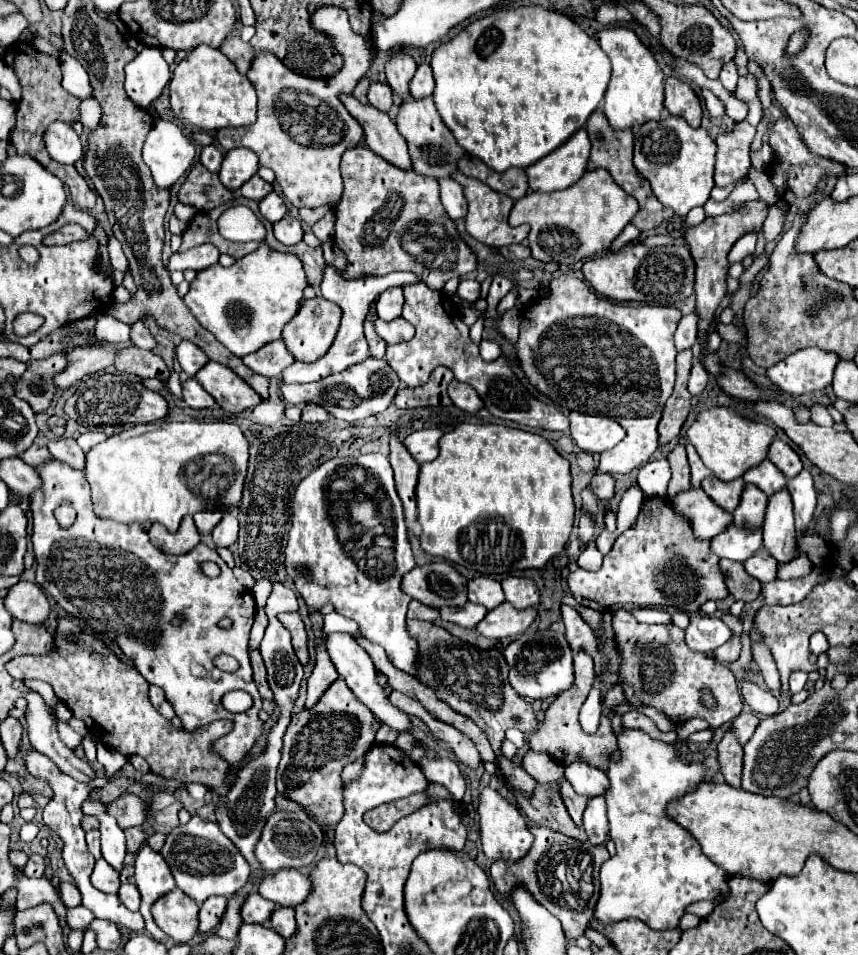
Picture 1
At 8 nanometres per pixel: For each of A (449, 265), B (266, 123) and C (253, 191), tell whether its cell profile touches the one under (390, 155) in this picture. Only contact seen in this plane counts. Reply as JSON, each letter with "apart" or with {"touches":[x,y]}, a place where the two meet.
{"A":{"touches":[386,160]},"B":{"touches":[349,111]},"C":"apart"}

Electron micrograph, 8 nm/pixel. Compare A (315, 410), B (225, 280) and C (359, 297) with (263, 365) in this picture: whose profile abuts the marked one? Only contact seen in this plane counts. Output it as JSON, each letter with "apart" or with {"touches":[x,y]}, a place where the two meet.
{"A":"apart","B":{"touches":[261,347]},"C":{"touches":[285,367]}}

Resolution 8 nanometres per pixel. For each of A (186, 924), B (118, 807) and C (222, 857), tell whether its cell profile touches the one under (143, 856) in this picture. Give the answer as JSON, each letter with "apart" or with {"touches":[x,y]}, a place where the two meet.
{"A":{"touches":[153,917]},"B":"apart","C":{"touches":[169,868]}}

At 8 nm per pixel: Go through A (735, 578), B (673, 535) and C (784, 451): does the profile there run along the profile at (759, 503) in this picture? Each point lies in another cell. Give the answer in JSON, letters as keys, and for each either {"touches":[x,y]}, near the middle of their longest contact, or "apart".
{"A":"apart","B":"apart","C":"apart"}

